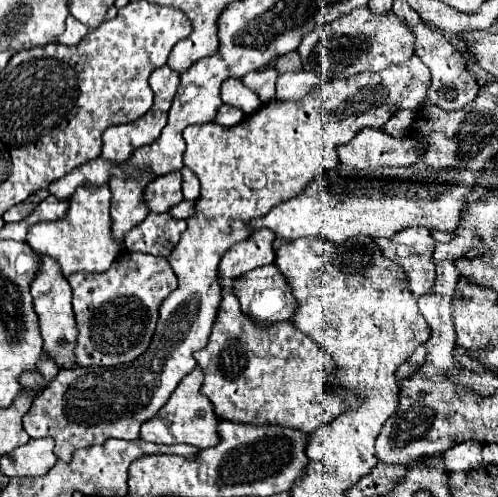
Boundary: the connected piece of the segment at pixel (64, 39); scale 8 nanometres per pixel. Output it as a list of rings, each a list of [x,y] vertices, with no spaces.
[[[68,17],[66,19],[66,31],[58,37],[58,41],[64,45],[76,45],[76,43],[80,43],[80,39],[86,33],[88,33],[88,29],[80,21],[76,21],[74,17]]]

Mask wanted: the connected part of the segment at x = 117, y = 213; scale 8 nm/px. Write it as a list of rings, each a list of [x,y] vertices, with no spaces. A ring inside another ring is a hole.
[[[116,175],[112,183],[108,183],[112,191],[112,237],[120,241],[120,251],[124,251],[124,237],[126,233],[136,227],[148,209],[140,203],[140,195],[150,179],[124,179],[124,175]]]

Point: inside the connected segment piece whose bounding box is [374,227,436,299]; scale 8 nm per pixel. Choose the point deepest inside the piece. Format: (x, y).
(412, 248)

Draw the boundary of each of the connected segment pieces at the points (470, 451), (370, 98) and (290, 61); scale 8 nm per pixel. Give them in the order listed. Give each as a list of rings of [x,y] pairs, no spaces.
[[[476,439],[458,443],[456,447],[444,453],[444,463],[448,471],[468,471],[472,467],[480,467],[482,465],[482,445]]]
[[[412,57],[408,63],[392,65],[378,73],[366,71],[354,75],[352,79],[328,79],[328,83],[318,87],[312,95],[308,95],[308,99],[302,99],[300,103],[276,99],[268,101],[256,113],[252,113],[250,117],[246,115],[234,127],[224,127],[218,123],[186,127],[184,165],[198,175],[200,197],[196,199],[196,213],[188,219],[188,229],[180,237],[176,251],[172,251],[172,255],[168,257],[172,269],[178,275],[178,289],[168,295],[160,305],[160,315],[150,347],[136,361],[120,367],[62,369],[56,379],[40,395],[36,395],[30,411],[24,415],[22,421],[26,433],[30,437],[54,437],[54,453],[62,461],[68,461],[76,449],[104,443],[104,439],[108,437],[138,439],[142,423],[156,415],[156,411],[168,401],[180,379],[196,367],[192,353],[208,343],[220,305],[220,285],[216,275],[220,255],[224,255],[224,251],[228,251],[228,247],[232,247],[234,243],[250,237],[248,227],[238,227],[238,223],[244,225],[254,217],[262,217],[276,203],[288,201],[292,195],[298,195],[308,185],[312,175],[318,175],[320,171],[338,165],[336,145],[348,143],[348,139],[352,139],[352,135],[356,135],[356,131],[360,131],[362,127],[380,129],[398,109],[416,111],[426,101],[428,89],[428,67],[422,65],[418,57]]]
[[[290,51],[290,53],[282,55],[282,57],[278,57],[278,61],[276,61],[274,69],[276,69],[278,73],[300,71],[300,69],[302,69],[302,61],[300,61],[300,55],[298,55],[298,51]]]

